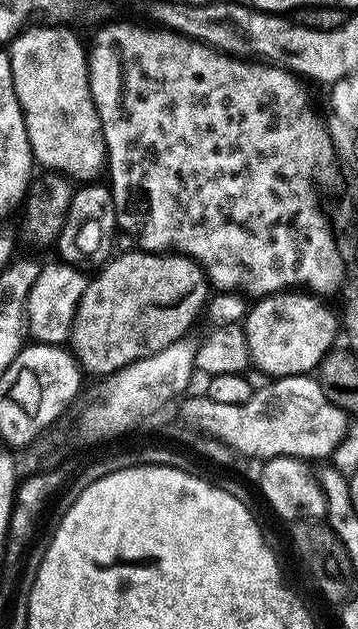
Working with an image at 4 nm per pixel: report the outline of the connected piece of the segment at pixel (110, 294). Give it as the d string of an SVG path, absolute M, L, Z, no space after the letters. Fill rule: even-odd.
M132 249L114 254L88 280L67 340L82 372L113 375L129 363L151 357L186 338L189 326L203 311L211 284L201 264L180 253Z

